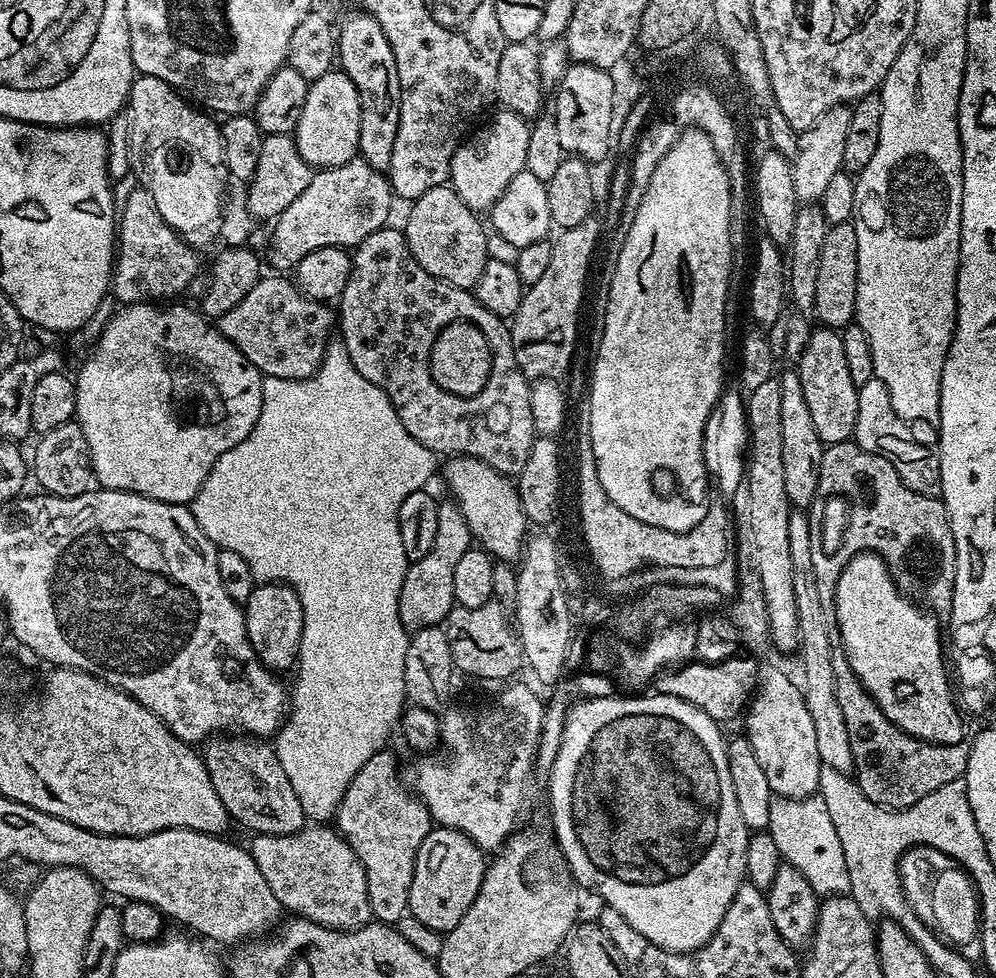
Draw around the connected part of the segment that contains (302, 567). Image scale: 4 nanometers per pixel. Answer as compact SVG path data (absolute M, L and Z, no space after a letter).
M332 338L328 341L328 349L320 368L305 380L287 380L264 376L262 382L262 414L258 414L258 422L254 430L238 446L226 450L218 462L210 470L206 482L198 490L198 494L190 502L190 507L202 534L216 544L217 549L235 550L250 565L250 570L258 582L279 582L288 584L298 594L298 602L302 602L302 642L296 672L296 685L290 688L290 707L287 709L284 723L280 725L274 736L274 747L278 754L278 762L282 762L282 770L286 770L286 778L290 778L290 786L294 786L294 794L298 794L298 802L302 802L305 817L312 822L324 822L335 817L354 774L370 762L375 752L381 751L391 732L397 731L400 717L406 707L406 689L404 687L404 667L406 666L406 650L408 649L409 632L402 626L398 618L398 594L402 594L402 582L408 573L409 561L406 549L402 547L402 533L398 530L398 510L402 510L402 502L406 502L406 494L414 494L425 487L424 484L432 476L436 468L437 457L422 442L418 442L402 426L402 418L394 410L390 398L374 382L362 378L358 370L354 370L354 362L350 362L350 354L346 350L343 339Z

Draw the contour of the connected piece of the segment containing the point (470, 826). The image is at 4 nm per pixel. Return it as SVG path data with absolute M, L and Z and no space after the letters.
M509 683L489 704L460 704L440 721L441 754L424 754L412 764L411 791L428 807L428 813L441 828L453 828L469 836L485 853L495 853L504 841L517 831L520 819L528 808L528 795L532 792L532 772L536 751L542 734L545 701L535 687Z

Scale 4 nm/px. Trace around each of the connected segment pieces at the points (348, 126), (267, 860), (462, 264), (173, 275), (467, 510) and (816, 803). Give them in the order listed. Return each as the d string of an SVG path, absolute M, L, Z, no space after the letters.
M342 70L322 74L322 78L309 83L306 106L302 106L302 118L298 118L294 133L298 154L302 154L302 158L306 158L306 162L316 170L342 166L357 159L360 150L358 126L361 122L362 110L354 82L350 82Z
M305 826L300 831L289 836L261 836L251 837L250 851L258 870L262 870L262 878L274 890L274 898L278 898L281 909L288 908L293 917L312 920L327 928L337 928L340 932L351 932L354 928L361 928L373 923L374 917L370 910L370 894L366 886L366 870L354 854L354 850L345 842L335 827Z
M447 183L426 190L426 194L411 201L409 208L412 209L408 212L408 221L402 224L404 241L422 270L459 288L475 289L478 274L482 274L489 260L489 233L480 225L481 217L468 208Z
M134 188L122 200L122 211L118 216L118 251L114 256L110 285L111 295L116 295L124 306L179 297L176 295L195 278L200 268L200 260L187 244L189 241L159 216L144 189Z
M453 456L447 463L444 480L452 491L449 492L451 499L460 507L470 526L473 541L497 561L519 561L526 547L530 525L524 517L513 481L473 456Z
M818 794L805 800L773 797L767 829L785 863L794 865L817 895L845 895L850 888L842 842L827 813L826 802Z

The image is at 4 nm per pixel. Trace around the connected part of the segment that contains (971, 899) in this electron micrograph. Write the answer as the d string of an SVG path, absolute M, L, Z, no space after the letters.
M919 844L910 848L899 859L899 891L903 903L911 908L915 919L939 934L950 945L953 940L968 940L973 934L980 934L980 895L972 884L967 872L957 864L954 858L942 854L942 850L934 850L930 846Z

